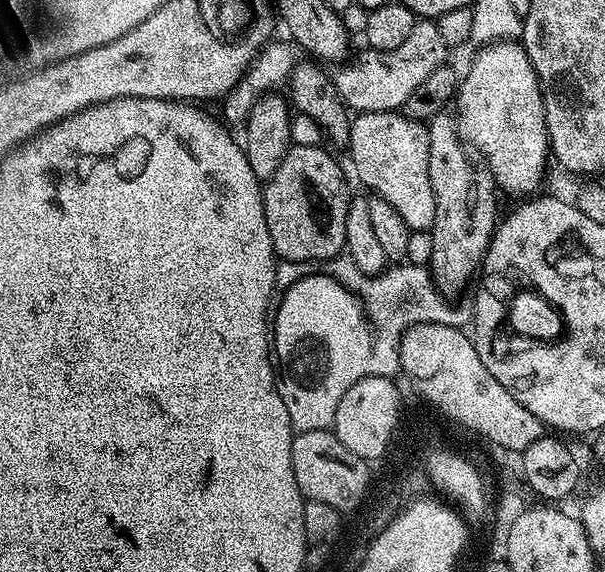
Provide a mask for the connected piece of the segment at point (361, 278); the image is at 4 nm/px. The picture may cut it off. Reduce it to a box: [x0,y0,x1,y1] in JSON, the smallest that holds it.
[334,254,473,378]

